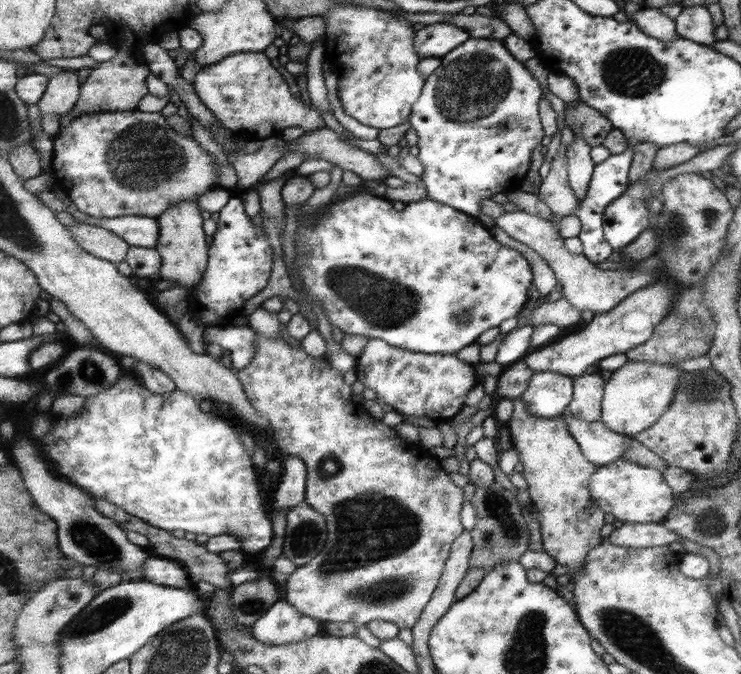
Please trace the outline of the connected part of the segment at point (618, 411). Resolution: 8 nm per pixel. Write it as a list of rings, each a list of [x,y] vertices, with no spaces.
[[[628,361],[605,382],[601,421],[614,432],[635,435],[652,426],[670,407],[685,372],[671,363]]]

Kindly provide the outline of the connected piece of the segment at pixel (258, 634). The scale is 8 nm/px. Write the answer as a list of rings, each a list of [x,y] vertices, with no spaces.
[[[280,598],[251,626],[251,634],[258,643],[280,647],[310,639],[322,628],[321,620],[300,614]]]

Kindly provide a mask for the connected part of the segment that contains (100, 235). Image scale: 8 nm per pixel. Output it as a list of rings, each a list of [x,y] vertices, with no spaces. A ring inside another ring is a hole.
[[[82,221],[66,225],[65,228],[71,232],[72,240],[75,240],[80,248],[100,260],[120,263],[127,258],[127,252],[132,247],[123,237],[116,236],[116,233]]]

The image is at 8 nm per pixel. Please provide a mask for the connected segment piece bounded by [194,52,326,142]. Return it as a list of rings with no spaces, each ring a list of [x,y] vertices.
[[[242,52],[226,57],[216,65],[204,67],[196,74],[194,88],[200,101],[215,113],[217,122],[229,128],[237,137],[245,139],[246,142],[251,140],[262,141],[268,137],[277,136],[281,130],[293,126],[300,126],[305,132],[326,127],[324,119],[320,117],[320,110],[314,110],[312,106],[300,104],[298,100],[294,100],[294,96],[292,96],[288,84],[284,82],[284,78],[270,64],[270,60],[266,56],[262,56],[260,52]]]

